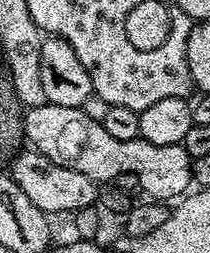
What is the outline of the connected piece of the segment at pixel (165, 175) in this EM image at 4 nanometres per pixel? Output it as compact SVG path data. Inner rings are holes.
M46 102L43 106L35 106L28 109L23 116L25 122L25 140L36 151L42 152L47 159L59 166L67 166L67 170L79 170L79 174L87 174L87 178L98 182L113 182L121 174L133 174L137 179L136 187L145 191L146 197L158 202L173 202L184 197L190 191L193 184L193 157L187 154L184 144L172 144L171 146L155 146L151 142L140 138L135 140L120 140L101 125L100 120L87 118L87 114L81 108L68 108L67 106L55 106Z

